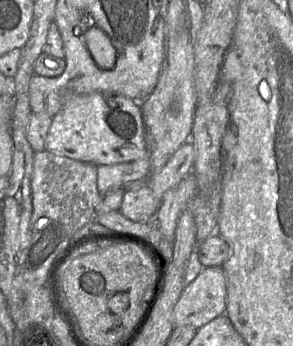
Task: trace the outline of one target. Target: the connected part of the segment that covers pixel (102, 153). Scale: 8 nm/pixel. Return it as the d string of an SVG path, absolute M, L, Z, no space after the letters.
M62 93L62 108L53 117L45 151L94 165L115 165L142 159L148 155L140 103L122 96L104 93Z

